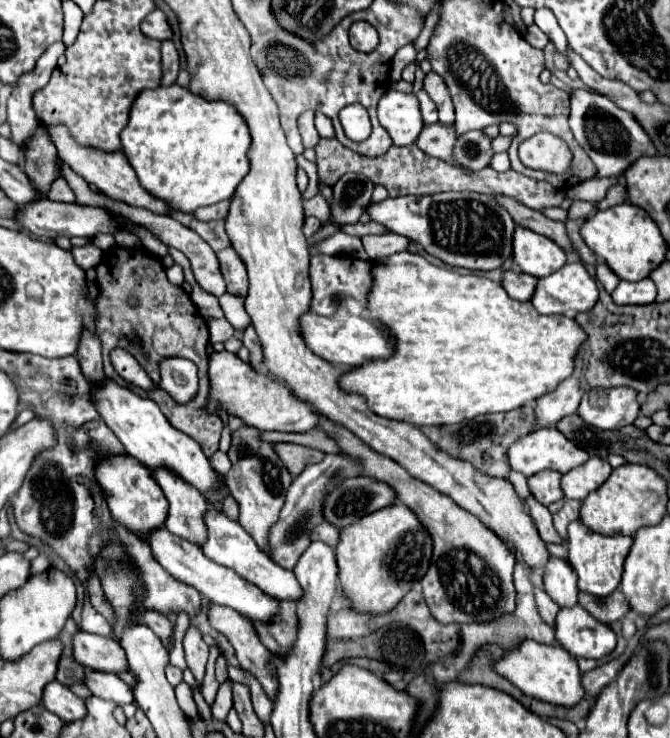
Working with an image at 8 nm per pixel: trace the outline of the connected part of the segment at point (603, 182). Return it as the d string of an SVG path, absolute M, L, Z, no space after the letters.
M623 174L617 176L617 178L613 178L613 180L611 180L611 178L595 178L595 180L591 178L591 180L587 180L587 182L581 182L581 186L573 186L565 196L571 198L571 200L585 200L585 202L599 204L599 202L605 198L607 190L609 190L611 186L619 184L621 178L623 178Z

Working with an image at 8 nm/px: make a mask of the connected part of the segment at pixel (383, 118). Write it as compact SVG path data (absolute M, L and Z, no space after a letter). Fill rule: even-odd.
M389 90L379 100L379 122L395 146L413 144L423 128L417 96Z

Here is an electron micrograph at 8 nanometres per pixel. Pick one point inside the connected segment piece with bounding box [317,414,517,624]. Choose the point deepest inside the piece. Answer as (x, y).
(470, 579)

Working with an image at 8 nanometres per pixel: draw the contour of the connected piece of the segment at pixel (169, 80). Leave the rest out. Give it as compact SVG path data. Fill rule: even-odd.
M171 40L161 42L161 86L171 86L179 72L179 54Z

